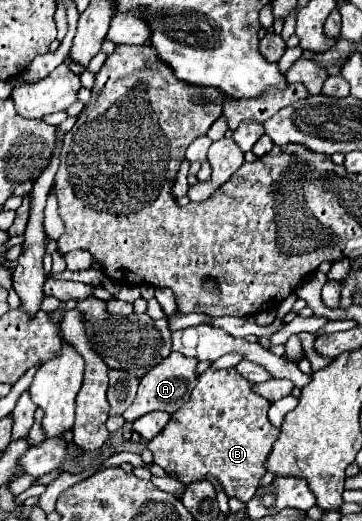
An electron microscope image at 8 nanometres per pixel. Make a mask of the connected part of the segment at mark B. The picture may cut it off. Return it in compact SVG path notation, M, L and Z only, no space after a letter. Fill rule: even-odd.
M236 369L204 371L190 399L172 413L168 425L148 441L154 463L168 473L176 473L186 485L212 475L222 483L228 497L246 503L266 473L264 461L280 433L280 429L268 421L270 403L252 391L252 385L254 383L240 377Z

